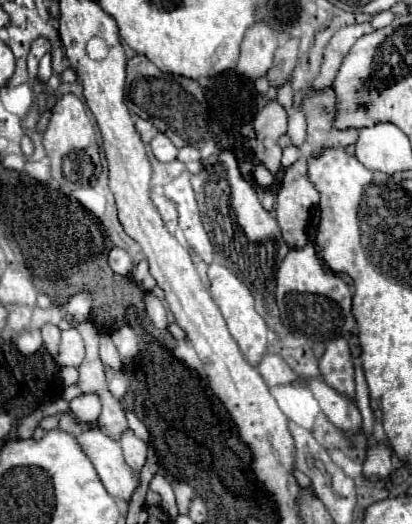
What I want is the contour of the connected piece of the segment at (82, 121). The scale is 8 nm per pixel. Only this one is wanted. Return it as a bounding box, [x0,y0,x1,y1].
[43,94,101,182]

